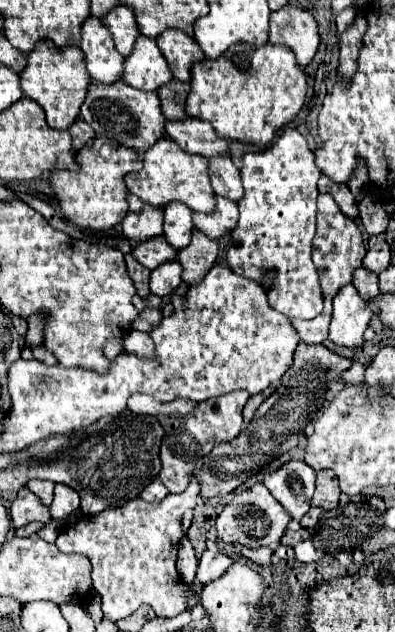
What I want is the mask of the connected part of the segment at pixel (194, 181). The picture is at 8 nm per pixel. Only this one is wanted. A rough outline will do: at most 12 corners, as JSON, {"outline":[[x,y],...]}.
{"outline":[[169,137],[129,173],[129,191],[149,205],[179,201],[215,211],[207,159]]}

